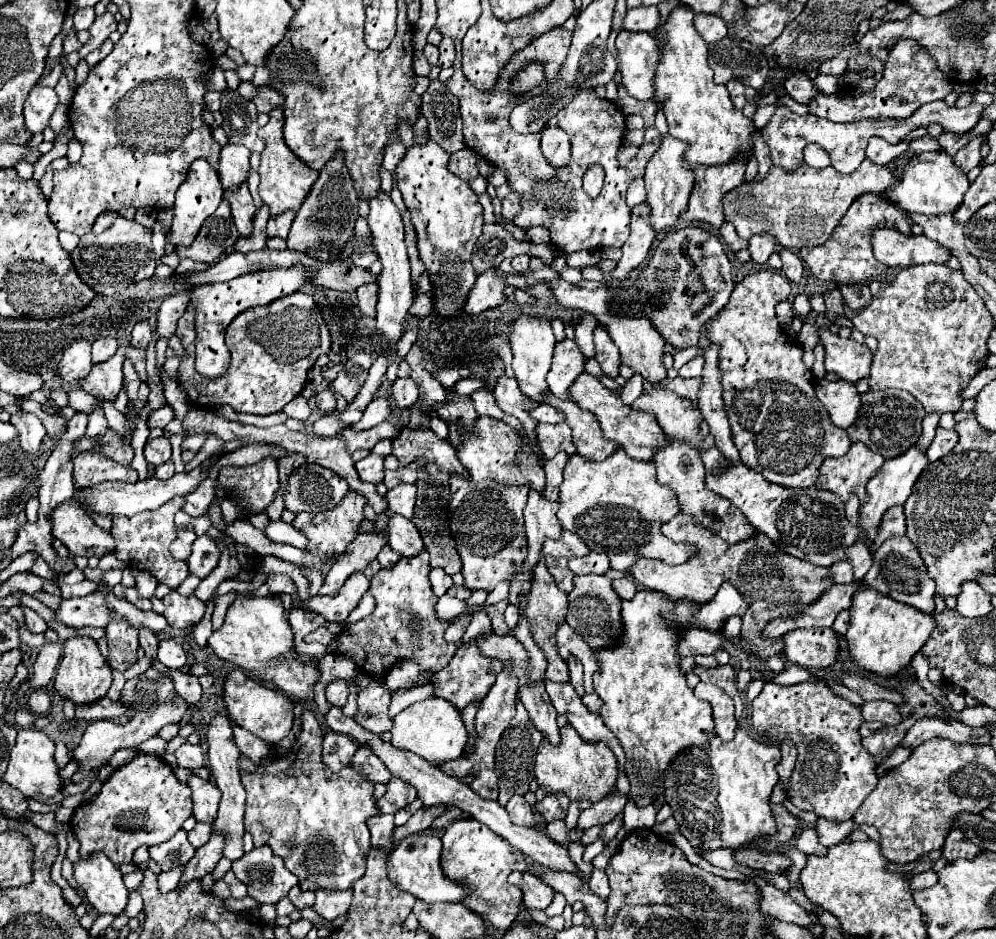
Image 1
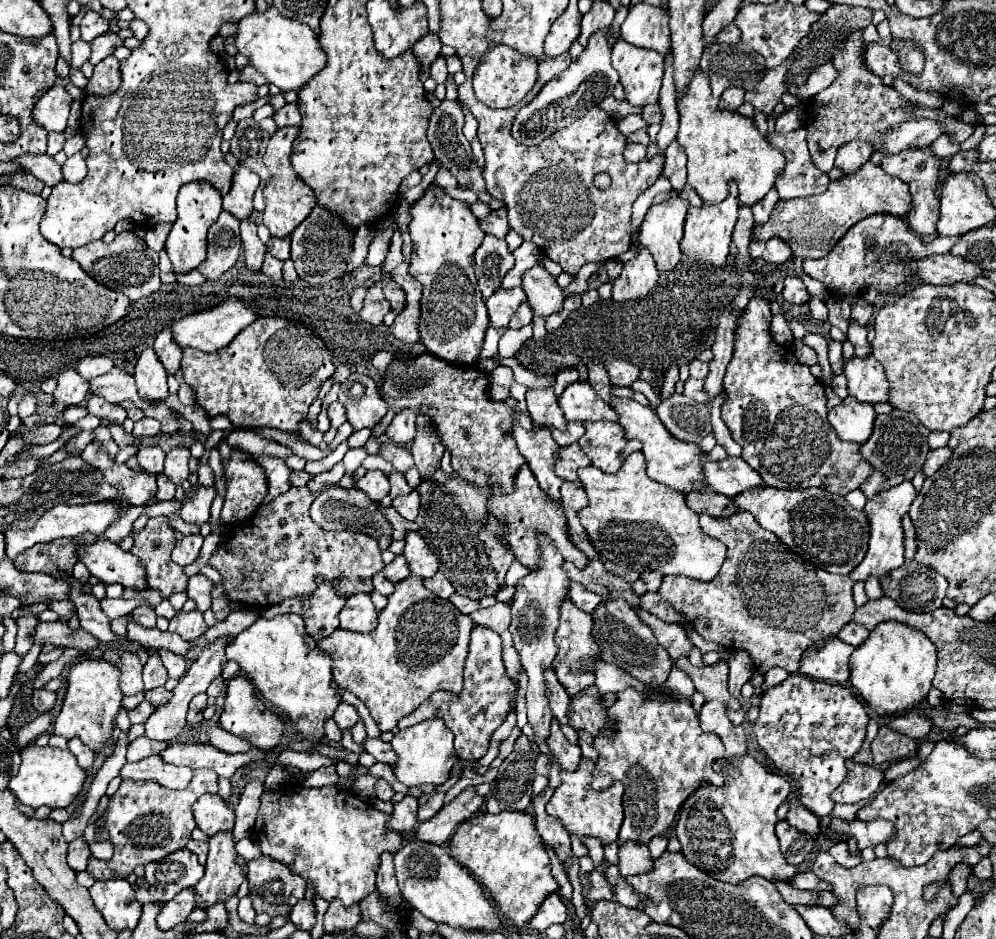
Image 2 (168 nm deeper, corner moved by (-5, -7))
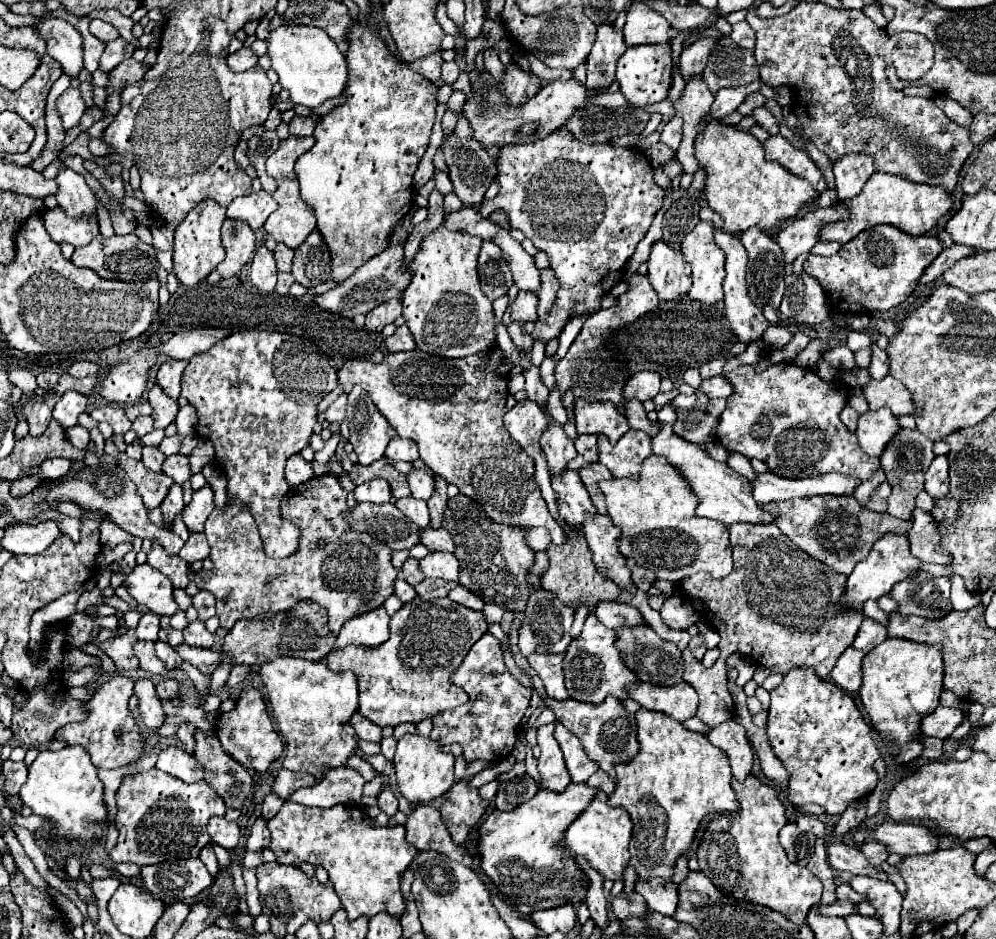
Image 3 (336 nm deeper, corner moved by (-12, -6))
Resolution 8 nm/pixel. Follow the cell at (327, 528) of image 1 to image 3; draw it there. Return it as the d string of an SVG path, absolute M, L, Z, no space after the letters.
M325 474L319 478L311 478L289 490L281 502L281 516L295 524L301 532L299 548L287 558L271 558L263 550L263 542L257 530L253 516L249 514L243 502L227 502L223 510L215 510L209 514L205 522L205 536L211 546L209 558L213 560L215 568L211 572L197 572L195 582L199 590L209 590L217 598L217 618L221 626L231 630L231 626L241 618L255 618L265 612L281 612L293 608L303 598L319 602L329 612L329 626L333 634L339 634L345 620L355 614L363 614L367 610L379 608L391 590L391 582L397 578L397 570L391 564L391 548L383 546L383 542L373 540L369 534L355 532L345 518L343 512L348 510L348 493L339 483L335 474Z

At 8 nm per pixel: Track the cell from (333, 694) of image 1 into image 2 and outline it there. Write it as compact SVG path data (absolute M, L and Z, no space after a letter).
M340 703L340 707L336 709L336 713L334 713L334 721L338 723L338 727L344 731L344 729L352 729L354 725L356 725L356 721L358 721L358 713L356 713L356 709L352 707L352 705L348 705L348 703Z

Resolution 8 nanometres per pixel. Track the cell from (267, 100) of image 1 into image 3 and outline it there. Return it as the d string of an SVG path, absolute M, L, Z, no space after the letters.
M295 116L289 122L289 132L293 136L311 136L315 128L315 120L311 116Z

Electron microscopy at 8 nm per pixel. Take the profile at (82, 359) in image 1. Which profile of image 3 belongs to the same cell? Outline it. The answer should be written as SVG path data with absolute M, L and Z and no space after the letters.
M65 392L53 408L53 418L61 422L63 428L71 428L77 424L77 416L85 412L85 408L87 408L87 396L79 392Z

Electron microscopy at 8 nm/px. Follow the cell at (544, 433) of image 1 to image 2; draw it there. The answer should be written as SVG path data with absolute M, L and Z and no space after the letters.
M574 443L574 445L560 449L560 457L556 461L556 475L564 481L572 481L578 487L582 487L576 471L580 467L588 467L588 465L590 465L590 459L584 455L584 451L578 447L578 443Z

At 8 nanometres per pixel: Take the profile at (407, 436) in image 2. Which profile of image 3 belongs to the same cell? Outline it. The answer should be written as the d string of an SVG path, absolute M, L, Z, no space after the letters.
M393 436L393 438L391 438L391 442L387 444L385 454L387 454L389 458L405 460L405 462L415 462L415 460L419 458L419 450L417 450L415 440L401 438L401 436Z

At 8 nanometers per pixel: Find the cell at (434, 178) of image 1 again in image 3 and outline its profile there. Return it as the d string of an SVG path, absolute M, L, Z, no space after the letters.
M439 224L421 240L409 264L411 282L403 292L403 316L419 350L445 358L465 358L495 346L493 306L481 292L477 274L481 242L479 236L453 232L445 224Z

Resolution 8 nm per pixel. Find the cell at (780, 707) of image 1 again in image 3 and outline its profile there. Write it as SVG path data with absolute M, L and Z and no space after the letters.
M795 668L785 674L783 682L775 690L771 690L771 706L767 712L769 744L789 772L787 798L795 808L801 808L805 804L819 804L825 814L839 816L851 802L873 792L879 780L873 764L881 756L881 752L871 736L871 726L863 720L863 714L859 712L855 700L845 690L829 680L819 678L813 670Z

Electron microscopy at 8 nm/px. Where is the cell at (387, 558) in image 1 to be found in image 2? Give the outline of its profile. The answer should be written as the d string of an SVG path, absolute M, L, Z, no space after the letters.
M398 555L390 565L386 565L386 567L384 567L384 571L382 571L382 573L384 573L384 575L386 575L386 579L390 579L392 583L404 581L404 579L408 577L408 573L410 573L408 563L406 563L404 555Z

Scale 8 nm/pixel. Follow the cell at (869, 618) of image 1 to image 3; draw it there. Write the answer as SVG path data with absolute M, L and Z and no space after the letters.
M887 638L875 646L863 658L863 686L859 698L881 736L891 742L891 754L901 762L911 762L921 756L923 746L915 740L921 718L939 706L939 694L943 690L943 656L941 646L919 644L901 638Z

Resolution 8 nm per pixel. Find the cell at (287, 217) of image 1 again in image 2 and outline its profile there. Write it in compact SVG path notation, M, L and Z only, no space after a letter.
M272 237L266 247L268 247L268 253L276 259L282 259L282 261L290 259L290 237L284 237L284 239Z

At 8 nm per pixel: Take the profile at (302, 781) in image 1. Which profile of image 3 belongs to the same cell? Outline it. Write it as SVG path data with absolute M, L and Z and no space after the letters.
M285 802L267 826L271 832L269 848L275 852L277 862L291 866L309 862L325 868L341 906L351 920L359 916L375 916L383 910L397 918L403 914L405 904L399 890L399 876L407 870L417 850L405 840L405 828L401 824L375 828L373 818L361 806L339 804L321 810Z

